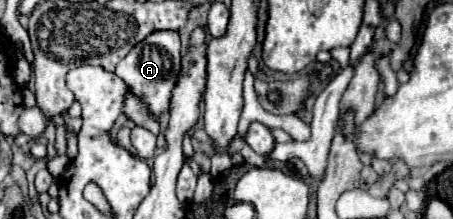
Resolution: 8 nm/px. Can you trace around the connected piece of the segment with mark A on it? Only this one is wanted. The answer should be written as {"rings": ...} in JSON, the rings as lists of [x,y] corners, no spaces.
{"rings":[[[154,31],[142,43],[134,45],[132,51],[116,65],[116,75],[126,81],[130,91],[134,91],[134,95],[140,97],[140,101],[158,122],[162,113],[170,111],[170,91],[174,91],[178,71],[182,69],[180,47],[182,45],[178,31]]]}

